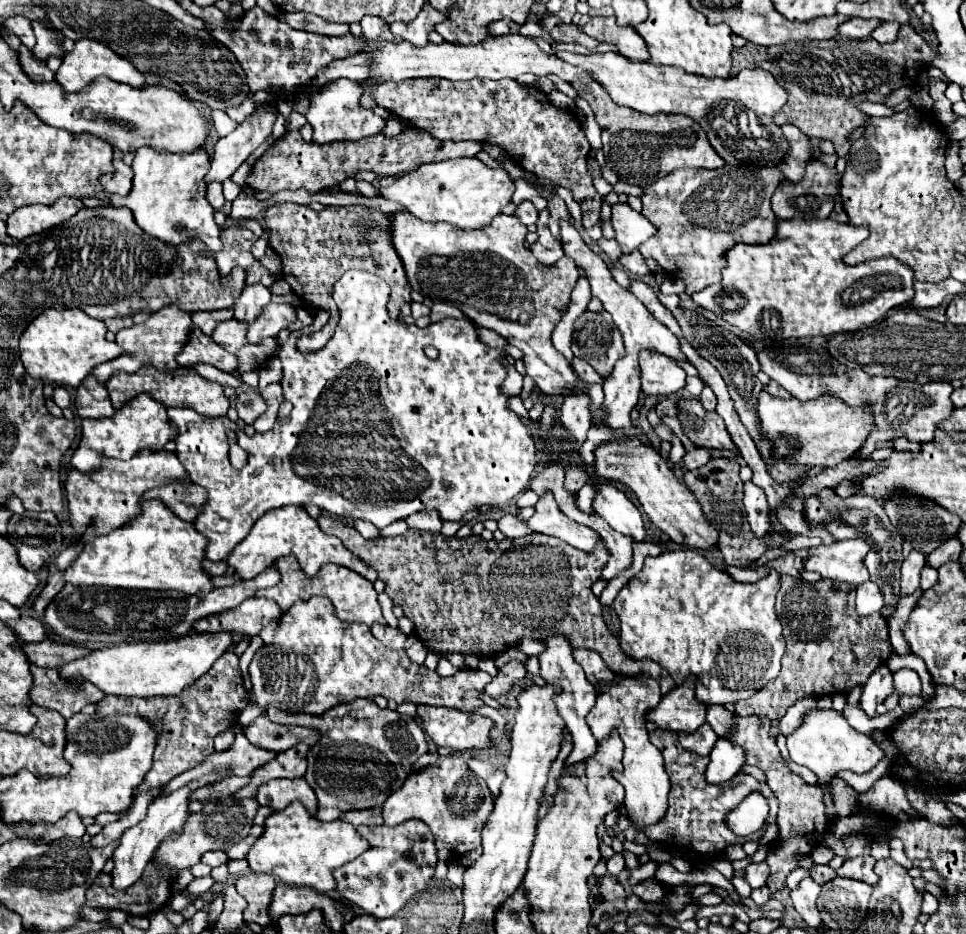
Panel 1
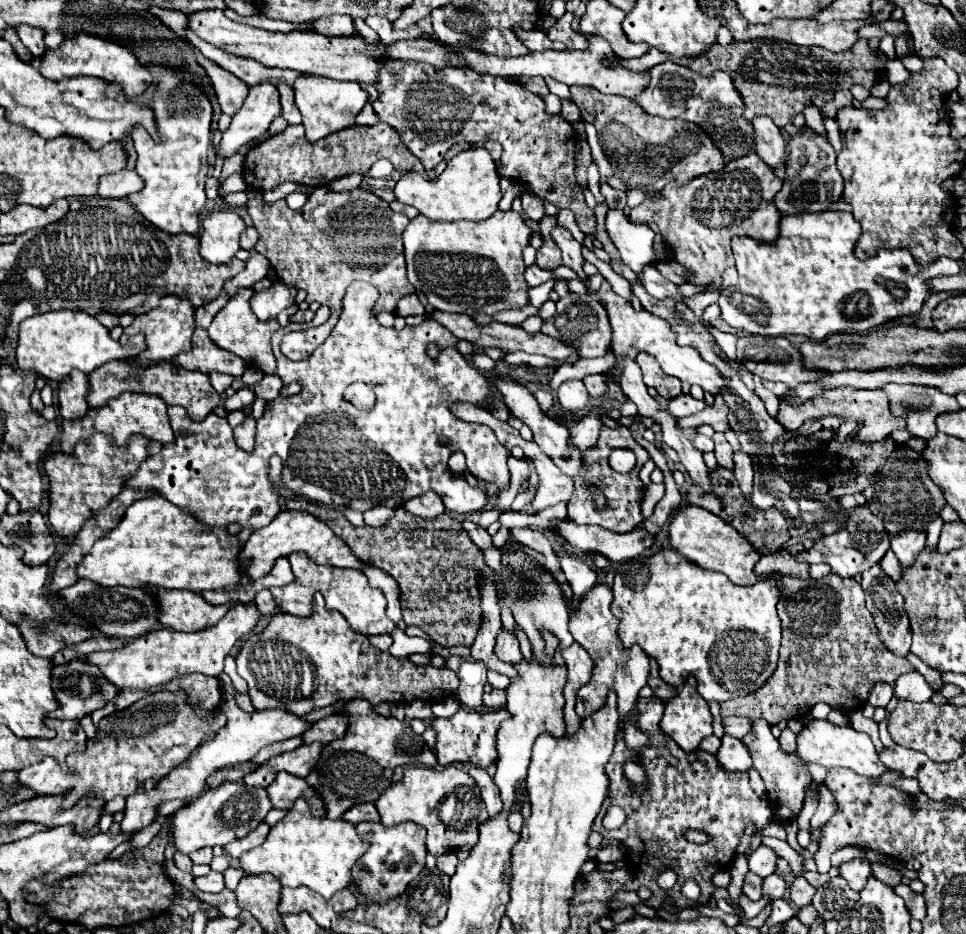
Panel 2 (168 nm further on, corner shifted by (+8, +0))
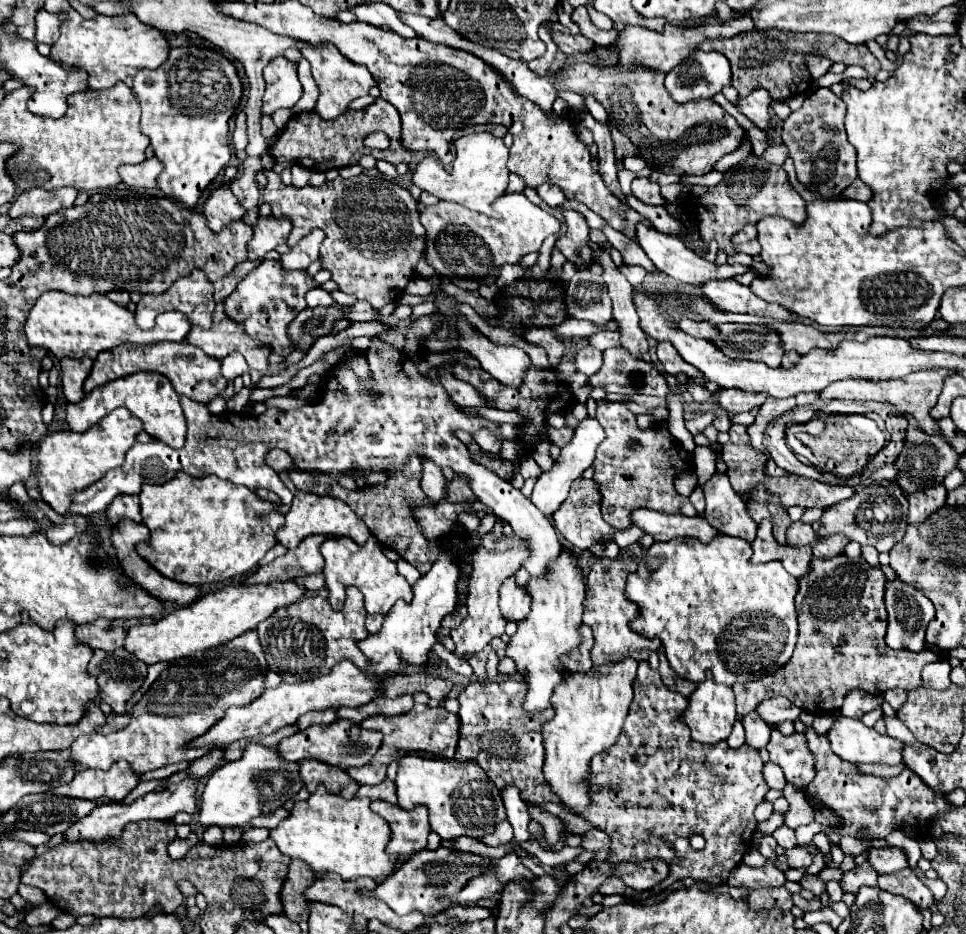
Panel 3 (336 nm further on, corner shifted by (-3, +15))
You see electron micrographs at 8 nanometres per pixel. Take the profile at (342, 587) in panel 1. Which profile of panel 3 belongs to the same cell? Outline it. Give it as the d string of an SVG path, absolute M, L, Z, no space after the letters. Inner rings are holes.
M346 536L338 540L326 540L320 546L320 552L326 560L324 574L326 574L326 586L330 590L328 602L332 604L332 608L342 610L348 586L356 586L364 594L368 614L388 614L396 600L400 598L404 598L406 602L412 600L412 586L406 582L404 576L398 574L396 562L390 562L382 554L382 546L374 536L370 536L366 544L356 544L352 538Z

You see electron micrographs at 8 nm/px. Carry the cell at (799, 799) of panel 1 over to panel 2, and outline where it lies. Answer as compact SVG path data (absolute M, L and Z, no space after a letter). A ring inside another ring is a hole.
M753 719L751 731L741 739L743 745L749 749L749 755L753 759L753 767L759 771L759 775L765 781L767 789L767 801L771 805L773 817L777 821L789 821L795 819L803 807L803 793L805 787L811 783L811 775L801 769L801 761L795 757L795 753L783 753L779 747L779 741L771 735L769 723L765 719Z

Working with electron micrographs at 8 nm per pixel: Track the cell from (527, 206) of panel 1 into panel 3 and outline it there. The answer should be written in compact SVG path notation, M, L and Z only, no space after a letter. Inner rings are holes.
M542 184L540 188L536 188L536 192L538 192L538 196L540 196L548 206L552 206L552 208L560 208L562 202L566 200L564 192L560 192L560 188L556 188L554 184Z

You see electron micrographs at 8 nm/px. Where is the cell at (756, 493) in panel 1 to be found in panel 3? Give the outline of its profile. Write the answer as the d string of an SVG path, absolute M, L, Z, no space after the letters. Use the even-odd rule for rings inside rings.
M768 396L766 404L760 408L760 412L758 412L758 416L756 416L756 422L754 422L752 426L748 426L748 434L750 434L750 438L752 438L752 444L754 444L756 448L764 450L764 446L762 446L762 436L764 436L764 434L762 434L762 432L766 432L768 424L770 424L772 420L776 420L776 416L782 416L784 412L790 412L794 406L796 406L794 398L776 400L776 398Z

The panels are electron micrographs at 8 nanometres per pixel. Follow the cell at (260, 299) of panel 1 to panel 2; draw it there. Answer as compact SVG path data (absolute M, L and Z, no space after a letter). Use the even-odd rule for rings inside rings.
M253 253L253 255L247 259L245 269L243 269L237 277L233 277L233 279L229 279L229 281L225 283L223 293L225 293L229 299L233 299L239 291L251 289L257 281L261 281L263 277L267 277L267 273L269 273L269 261L267 261L263 255Z

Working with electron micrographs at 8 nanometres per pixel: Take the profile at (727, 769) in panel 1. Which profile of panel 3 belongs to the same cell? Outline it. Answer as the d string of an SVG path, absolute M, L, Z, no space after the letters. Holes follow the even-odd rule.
M756 712L746 714L742 724L744 724L744 730L746 730L746 744L750 744L754 748L764 748L768 744L772 726L768 722L764 722Z

